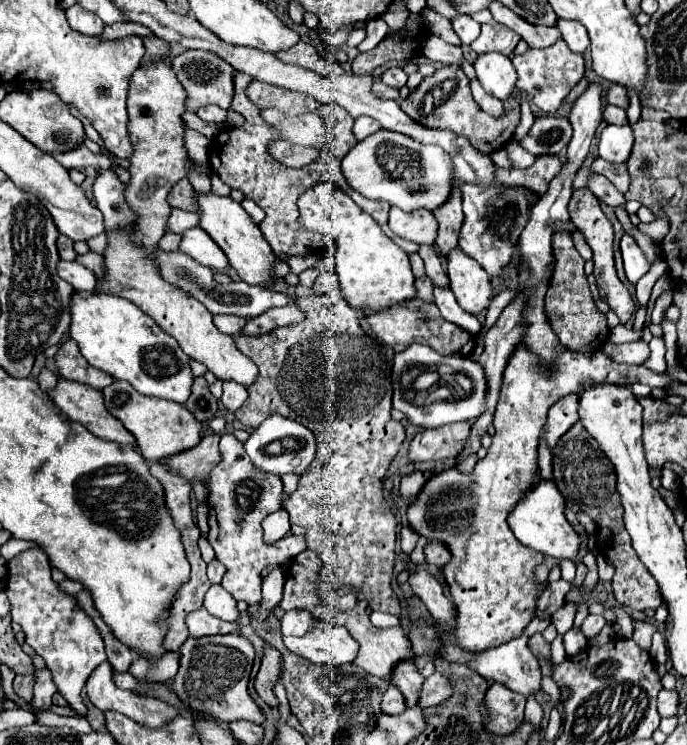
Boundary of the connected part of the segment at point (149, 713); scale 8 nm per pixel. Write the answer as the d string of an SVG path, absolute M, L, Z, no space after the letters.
M108 661L98 665L98 669L94 669L94 673L90 675L90 679L86 683L86 691L88 691L90 701L98 709L102 709L102 711L118 711L118 713L130 717L132 721L136 721L138 725L144 725L144 727L150 727L150 729L160 729L160 727L168 725L172 719L176 719L180 715L180 711L176 707L168 705L162 699L146 699L146 697L138 697L138 695L134 695L130 691L118 689L114 685L114 681L112 681L112 665Z

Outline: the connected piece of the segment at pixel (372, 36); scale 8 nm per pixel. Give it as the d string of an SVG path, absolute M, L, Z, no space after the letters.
M374 19L374 21L368 21L366 23L366 39L358 45L358 51L360 53L366 53L370 49L374 49L388 33L388 25L384 23L384 19Z

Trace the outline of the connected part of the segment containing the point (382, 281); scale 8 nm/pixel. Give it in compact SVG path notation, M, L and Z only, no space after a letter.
M318 183L310 187L300 196L297 206L298 222L304 229L334 235L338 253L334 254L334 258L319 259L315 267L328 273L338 271L342 295L350 307L358 309L360 313L382 311L416 297L416 277L412 275L408 255L394 241L390 241L382 233L380 225L368 213L358 209L358 205L338 185Z

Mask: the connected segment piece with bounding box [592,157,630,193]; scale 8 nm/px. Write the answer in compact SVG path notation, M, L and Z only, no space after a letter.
M598 157L594 163L592 163L592 169L600 175L604 175L618 191L626 193L628 191L628 185L630 185L630 175L628 175L628 167L626 163L608 163L606 159Z

